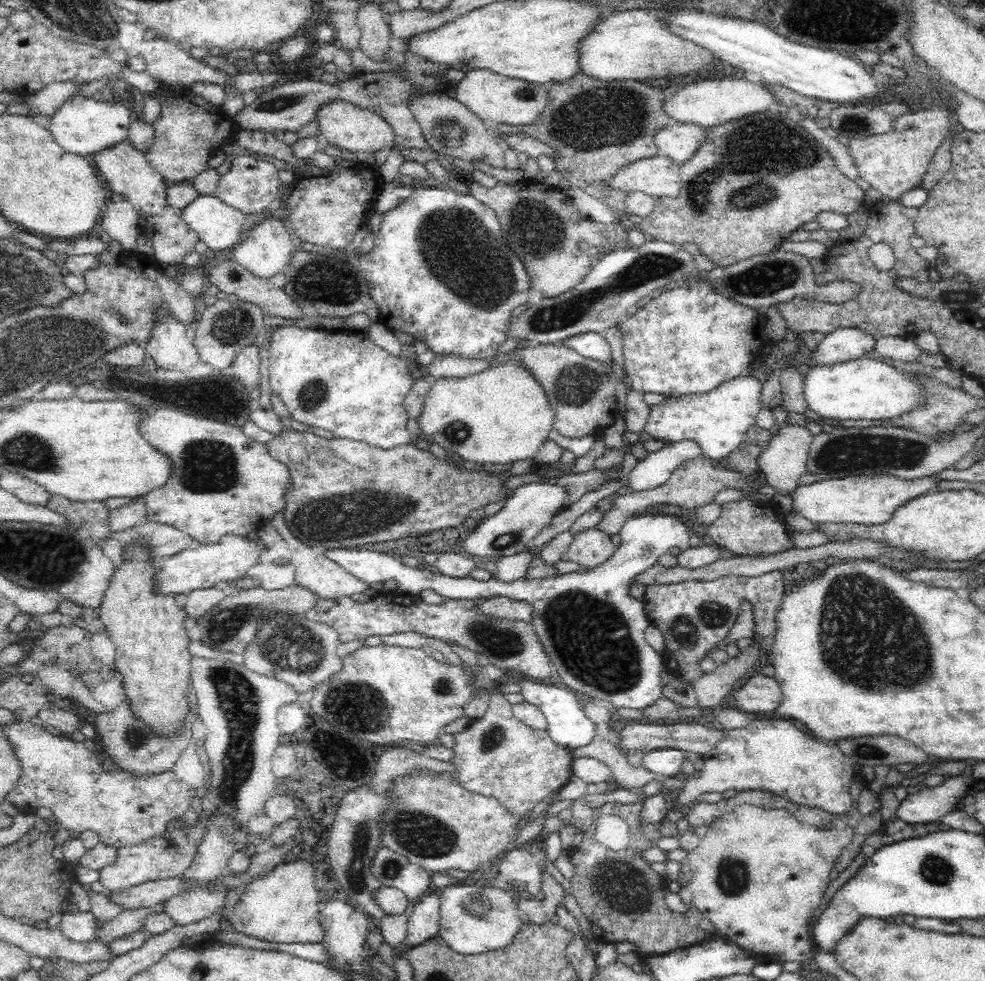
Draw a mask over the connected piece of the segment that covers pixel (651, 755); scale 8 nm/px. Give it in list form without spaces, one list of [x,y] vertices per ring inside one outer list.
[[[658,748],[647,752],[641,764],[657,777],[680,777],[680,766],[684,764],[684,751],[677,748]]]

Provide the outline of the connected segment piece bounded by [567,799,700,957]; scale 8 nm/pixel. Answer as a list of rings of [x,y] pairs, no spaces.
[[[643,800],[620,805],[618,812],[630,829],[630,845],[614,853],[599,845],[593,837],[591,826],[584,834],[584,842],[570,847],[567,854],[573,864],[575,875],[571,880],[573,898],[582,914],[591,923],[591,932],[597,942],[618,943],[629,941],[635,945],[635,953],[642,957],[664,955],[679,948],[688,948],[690,942],[696,942],[700,932],[688,927],[688,920],[677,912],[671,911],[664,902],[662,888],[663,876],[657,874],[644,862],[642,853],[653,846],[660,838],[658,823],[640,825],[638,814],[642,810]]]

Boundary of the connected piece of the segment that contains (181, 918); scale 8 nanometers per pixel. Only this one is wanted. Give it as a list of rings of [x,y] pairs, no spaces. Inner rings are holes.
[[[208,886],[206,889],[182,891],[162,904],[162,910],[175,922],[184,926],[204,920],[223,908],[226,889]]]

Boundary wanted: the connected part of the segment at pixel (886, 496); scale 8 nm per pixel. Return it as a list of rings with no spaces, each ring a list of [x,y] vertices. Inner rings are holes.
[[[851,476],[846,478],[834,478],[816,481],[809,485],[797,486],[791,492],[791,509],[786,514],[780,514],[784,525],[788,526],[788,515],[800,515],[815,525],[830,524],[863,524],[874,526],[877,524],[884,524],[888,522],[894,514],[894,511],[909,500],[915,499],[916,496],[926,494],[930,488],[934,489],[934,484],[938,482],[938,478],[915,478],[915,479],[901,479],[894,476]]]

